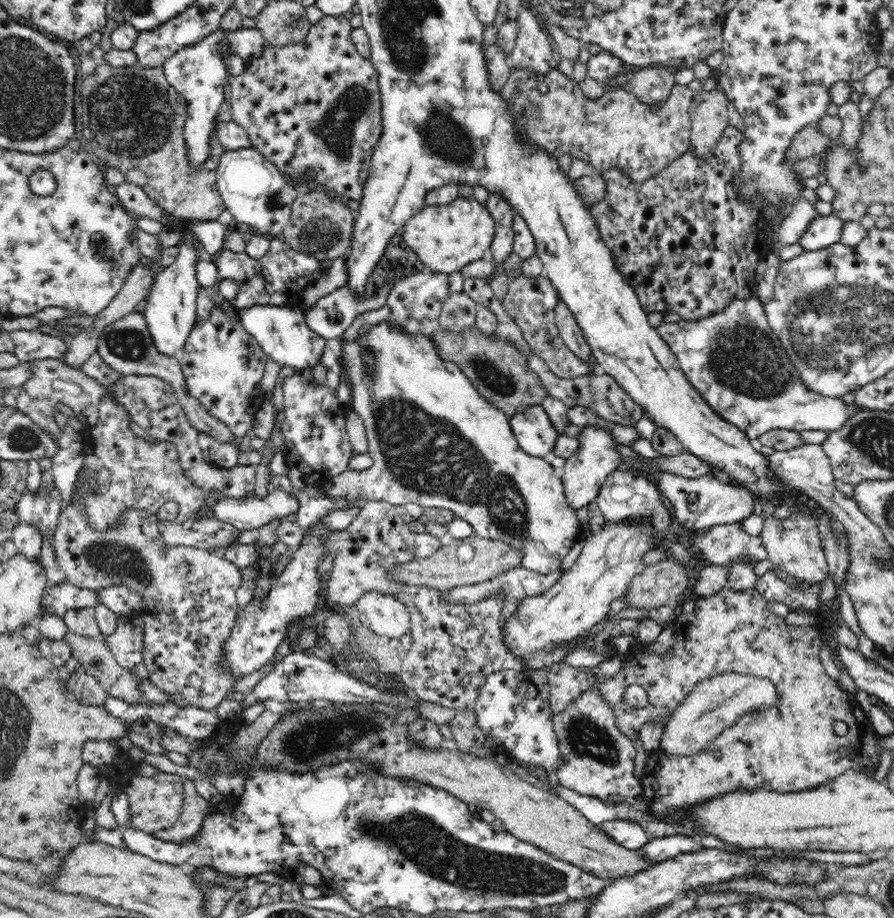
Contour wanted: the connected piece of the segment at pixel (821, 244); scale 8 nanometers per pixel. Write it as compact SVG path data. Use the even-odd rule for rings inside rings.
M833 214L818 215L800 236L798 244L804 251L817 251L839 242L843 231L843 220Z

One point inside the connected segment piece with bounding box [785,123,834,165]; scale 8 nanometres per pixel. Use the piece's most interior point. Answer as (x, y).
(808, 142)

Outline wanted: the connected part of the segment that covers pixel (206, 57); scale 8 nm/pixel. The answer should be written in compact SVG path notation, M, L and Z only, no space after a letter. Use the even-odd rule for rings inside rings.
M222 31L212 32L191 46L179 49L163 65L167 81L184 97L188 118L184 124L184 140L188 163L194 171L206 162L210 154L210 135L216 124L216 114L226 98L227 70L222 61L222 46L225 34Z

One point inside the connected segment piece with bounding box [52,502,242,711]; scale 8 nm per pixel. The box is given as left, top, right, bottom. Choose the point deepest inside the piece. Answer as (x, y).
(189, 595)

